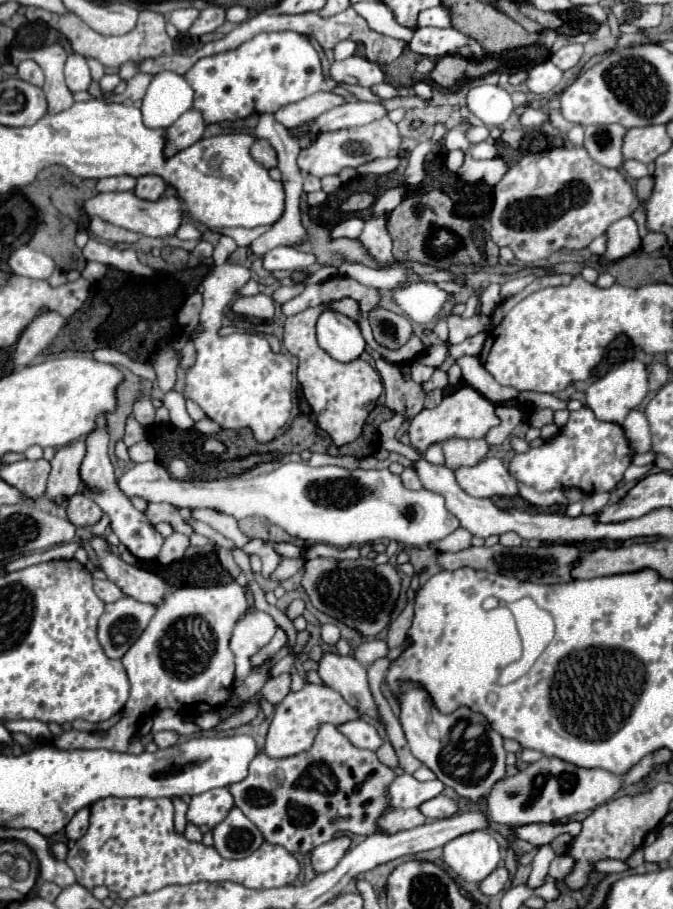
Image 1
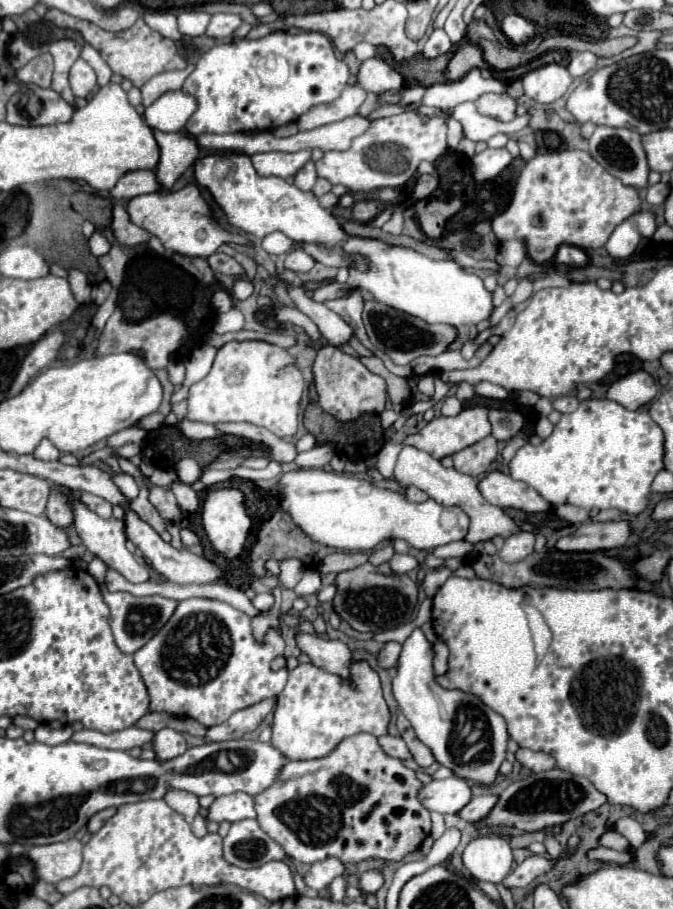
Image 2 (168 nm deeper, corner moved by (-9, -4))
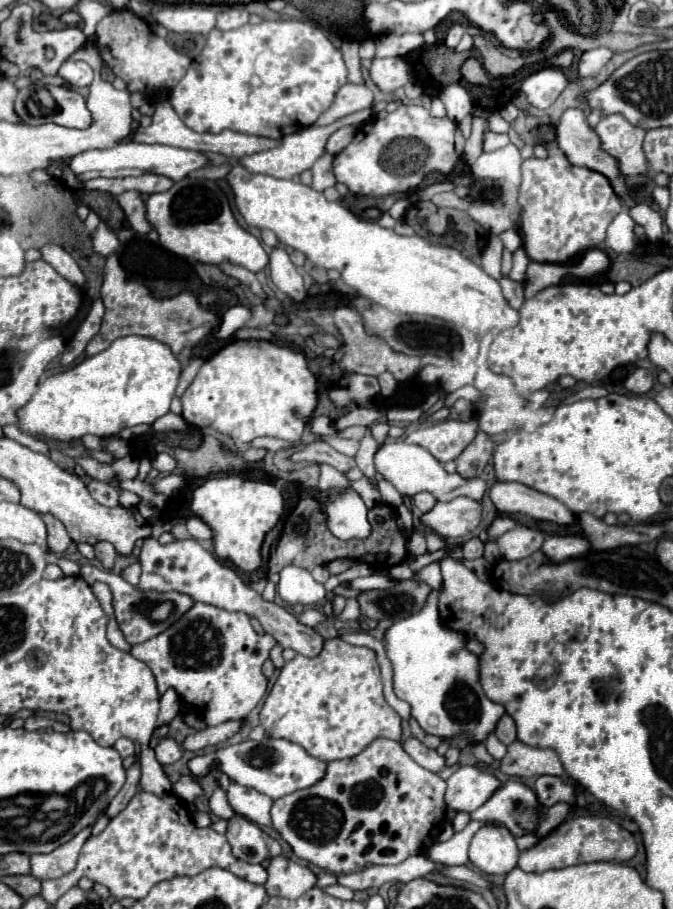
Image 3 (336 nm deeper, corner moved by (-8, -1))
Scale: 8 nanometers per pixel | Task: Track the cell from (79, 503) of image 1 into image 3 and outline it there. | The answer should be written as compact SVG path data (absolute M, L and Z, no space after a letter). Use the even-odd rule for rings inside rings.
M90 480L88 482L88 490L92 494L92 498L102 504L102 506L118 506L118 496L120 490L108 482L100 482L100 480Z

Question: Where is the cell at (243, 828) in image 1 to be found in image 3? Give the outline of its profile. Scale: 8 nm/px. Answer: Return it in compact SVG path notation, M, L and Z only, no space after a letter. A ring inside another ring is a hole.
M242 816L230 818L226 838L232 846L232 854L252 864L262 864L282 854L280 844L268 832L264 832L260 826Z

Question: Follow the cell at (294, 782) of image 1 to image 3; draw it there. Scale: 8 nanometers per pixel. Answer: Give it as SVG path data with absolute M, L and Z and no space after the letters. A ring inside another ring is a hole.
M378 738L358 756L330 762L328 774L316 782L316 786L276 800L272 806L272 822L274 830L280 832L298 858L304 858L332 874L350 874L368 864L400 864L408 856L424 854L438 840L444 826L444 792L446 782L438 774L416 764L404 752L400 742Z

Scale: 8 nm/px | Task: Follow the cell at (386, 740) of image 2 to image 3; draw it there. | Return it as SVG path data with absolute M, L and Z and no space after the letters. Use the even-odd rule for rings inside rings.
M408 738L408 740L402 742L402 746L404 746L404 750L406 750L420 766L424 766L424 768L428 768L428 770L432 770L432 772L440 772L440 770L446 768L444 756L440 756L440 754L438 754L436 750L432 750L432 748L426 748L420 740Z

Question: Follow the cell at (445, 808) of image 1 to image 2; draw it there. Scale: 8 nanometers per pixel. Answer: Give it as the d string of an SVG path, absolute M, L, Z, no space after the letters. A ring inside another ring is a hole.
M483 795L483 797L473 797L457 815L465 821L477 821L481 819L485 813L489 813L489 809L495 805L497 797L495 795Z

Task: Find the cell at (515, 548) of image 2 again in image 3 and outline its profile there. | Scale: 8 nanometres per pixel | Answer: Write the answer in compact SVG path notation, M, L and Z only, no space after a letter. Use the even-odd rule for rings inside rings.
M516 526L514 530L508 530L498 538L500 544L500 554L504 560L522 560L540 550L544 542L542 532L526 528L526 526Z

